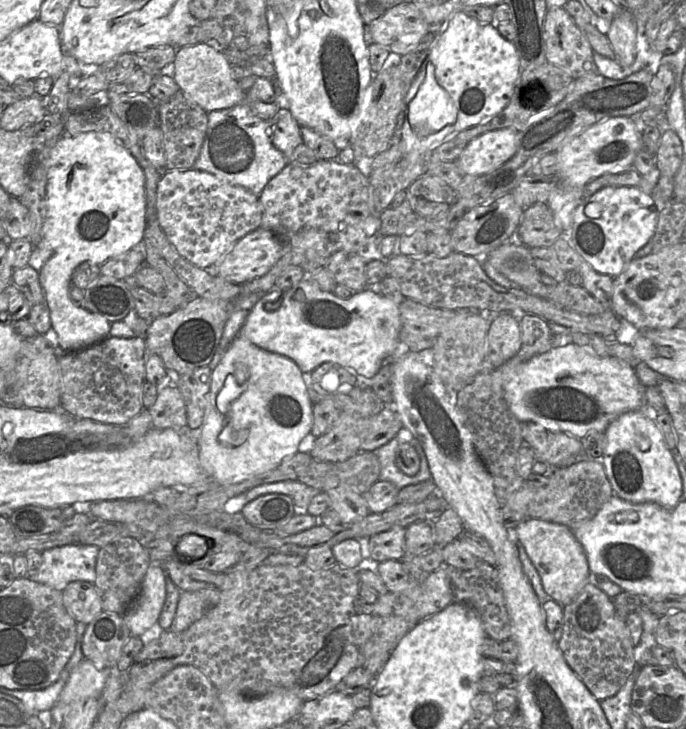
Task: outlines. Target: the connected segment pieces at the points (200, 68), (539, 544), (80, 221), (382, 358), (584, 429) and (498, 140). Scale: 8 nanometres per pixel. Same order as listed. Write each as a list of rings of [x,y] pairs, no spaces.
[[[207,43],[177,48],[172,77],[184,95],[206,112],[231,108],[247,101],[247,93],[232,76],[229,61],[220,51]]]
[[[529,518],[519,524],[513,532],[539,573],[545,591],[560,605],[571,603],[592,580],[586,553],[569,527]]]
[[[84,132],[77,135],[63,134],[58,137],[52,144],[50,149],[50,156],[48,158],[47,170],[47,186],[44,208],[44,221],[41,232],[41,239],[36,244],[36,248],[43,252],[43,265],[38,271],[39,280],[44,294],[44,302],[47,304],[50,312],[51,328],[57,335],[59,346],[66,352],[77,351],[82,348],[91,346],[104,338],[110,336],[109,331],[111,323],[104,317],[94,314],[75,306],[69,298],[69,287],[71,283],[71,276],[73,270],[81,262],[92,262],[101,265],[111,257],[117,256],[121,253],[131,250],[144,237],[146,227],[146,201],[145,201],[145,175],[135,158],[124,148],[116,139],[106,132]]]
[[[305,276],[286,291],[273,288],[264,293],[248,314],[238,335],[264,350],[292,359],[303,373],[311,373],[321,364],[331,363],[352,371],[356,376],[370,379],[385,363],[391,362],[401,347],[399,298],[376,294],[366,288],[341,299],[333,292],[322,290]]]
[[[570,343],[536,354],[521,363],[504,385],[504,398],[510,412],[520,422],[534,422],[547,432],[566,433],[583,439],[592,432],[604,432],[623,413],[645,410],[645,387],[639,381],[634,366],[613,357],[599,356],[590,349]]]
[[[510,128],[491,130],[469,141],[456,164],[463,175],[487,174],[509,160],[517,148],[517,131]]]

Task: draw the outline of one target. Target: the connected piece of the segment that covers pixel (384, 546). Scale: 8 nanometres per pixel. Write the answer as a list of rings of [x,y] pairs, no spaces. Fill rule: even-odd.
[[[394,527],[369,538],[368,559],[372,566],[386,560],[402,560],[406,556],[405,530]]]

